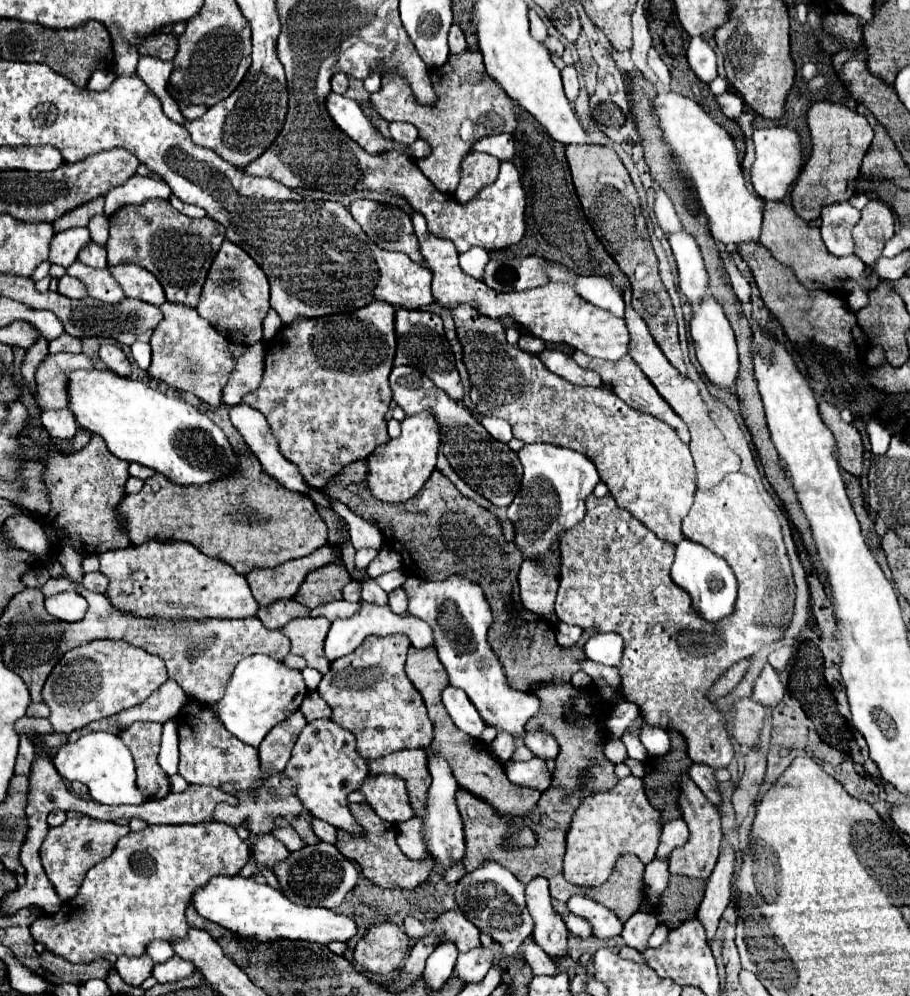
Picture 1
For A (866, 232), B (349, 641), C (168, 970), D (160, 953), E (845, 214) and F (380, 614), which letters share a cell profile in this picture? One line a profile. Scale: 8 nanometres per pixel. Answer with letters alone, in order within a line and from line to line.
A
B F
C
D
E

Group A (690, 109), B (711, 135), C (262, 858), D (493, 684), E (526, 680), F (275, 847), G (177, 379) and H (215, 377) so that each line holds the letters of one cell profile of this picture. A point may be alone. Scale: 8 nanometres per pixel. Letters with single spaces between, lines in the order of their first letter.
A B
C F
D
E
G H

